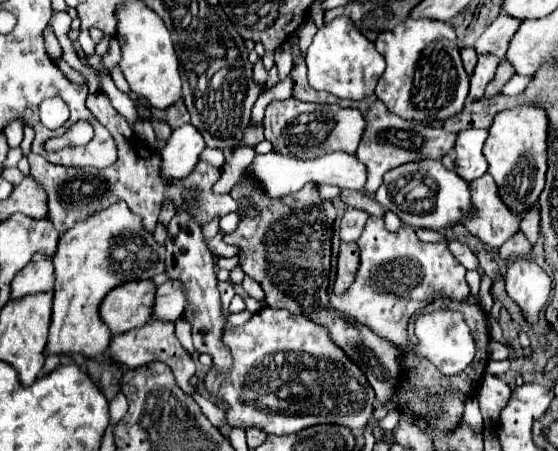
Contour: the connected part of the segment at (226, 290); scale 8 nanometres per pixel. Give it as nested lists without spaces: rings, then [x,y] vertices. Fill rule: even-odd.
[[[220,282],[220,284],[218,284],[218,290],[220,290],[220,296],[222,296],[224,316],[228,318],[228,304],[230,304],[230,300],[232,300],[232,296],[234,296],[234,288],[232,288],[230,282]]]

